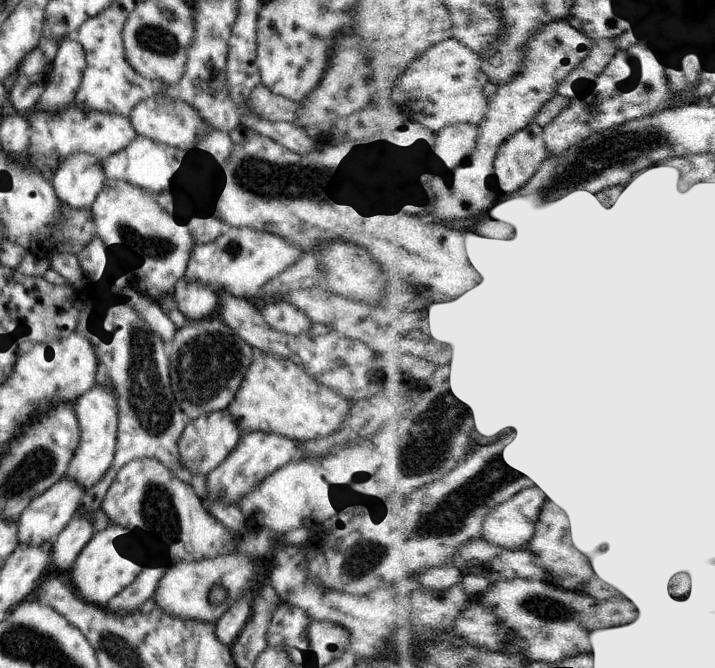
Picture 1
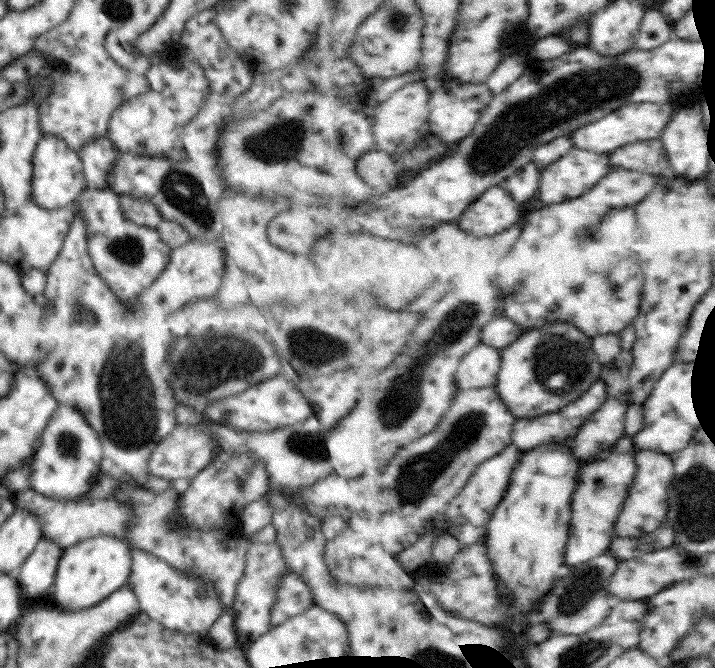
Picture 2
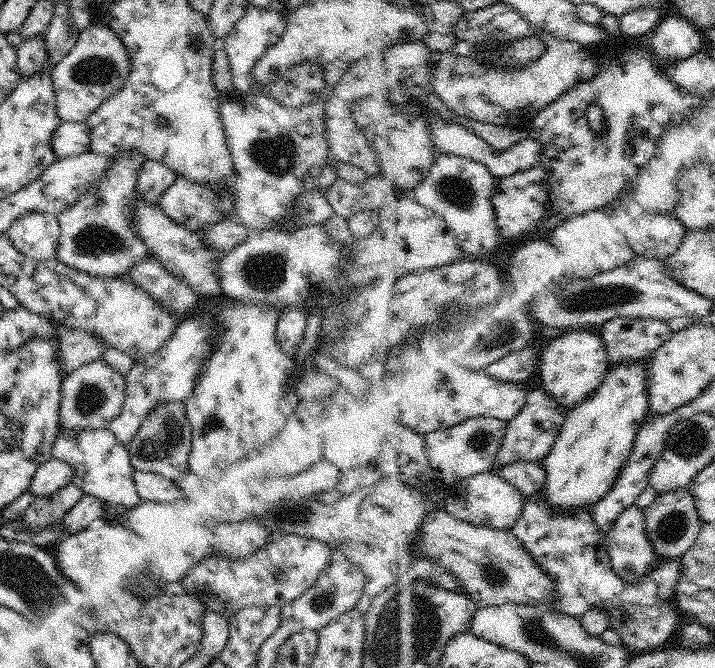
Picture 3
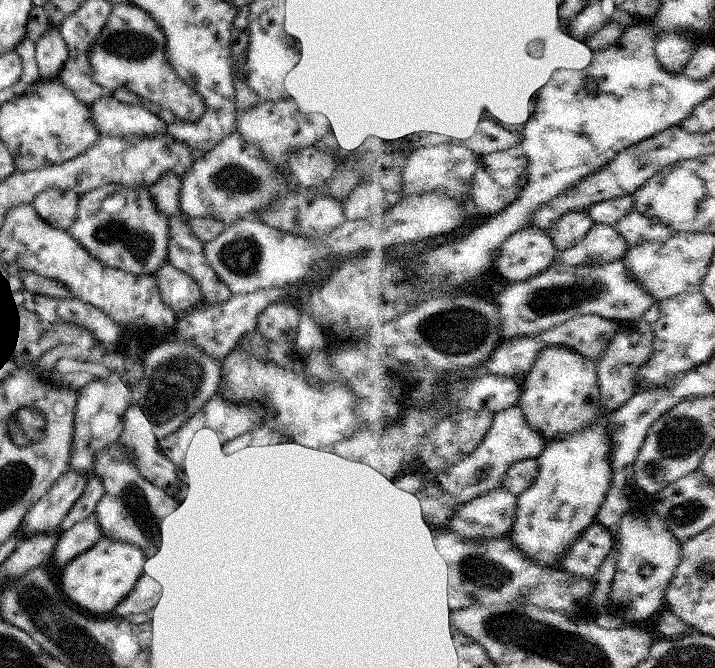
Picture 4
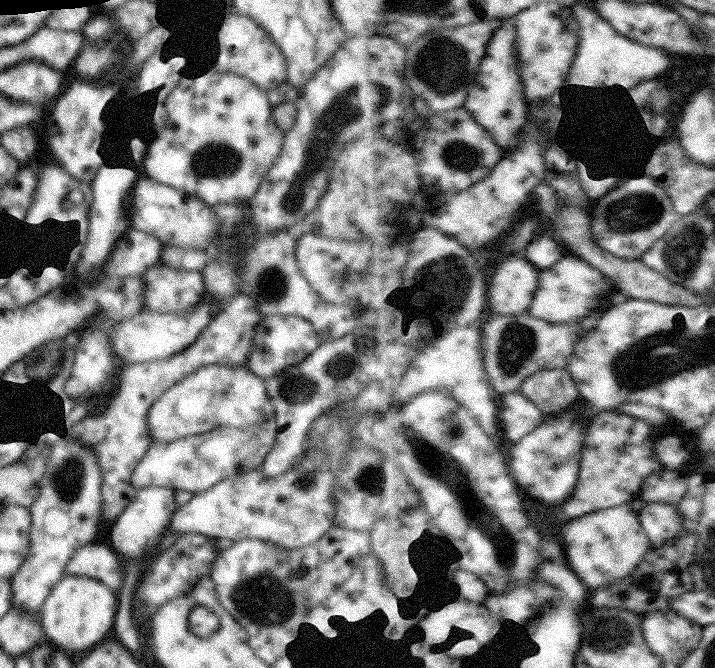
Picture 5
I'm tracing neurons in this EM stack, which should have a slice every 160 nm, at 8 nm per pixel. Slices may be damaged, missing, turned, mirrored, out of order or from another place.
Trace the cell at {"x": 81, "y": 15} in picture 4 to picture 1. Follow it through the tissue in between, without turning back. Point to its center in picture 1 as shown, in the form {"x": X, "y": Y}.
{"x": 111, "y": 84}

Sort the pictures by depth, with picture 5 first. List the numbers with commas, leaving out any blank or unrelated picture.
5, 2, 1, 4, 3

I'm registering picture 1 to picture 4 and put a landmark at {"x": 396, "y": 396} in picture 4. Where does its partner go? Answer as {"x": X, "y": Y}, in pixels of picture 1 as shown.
{"x": 414, "y": 389}

